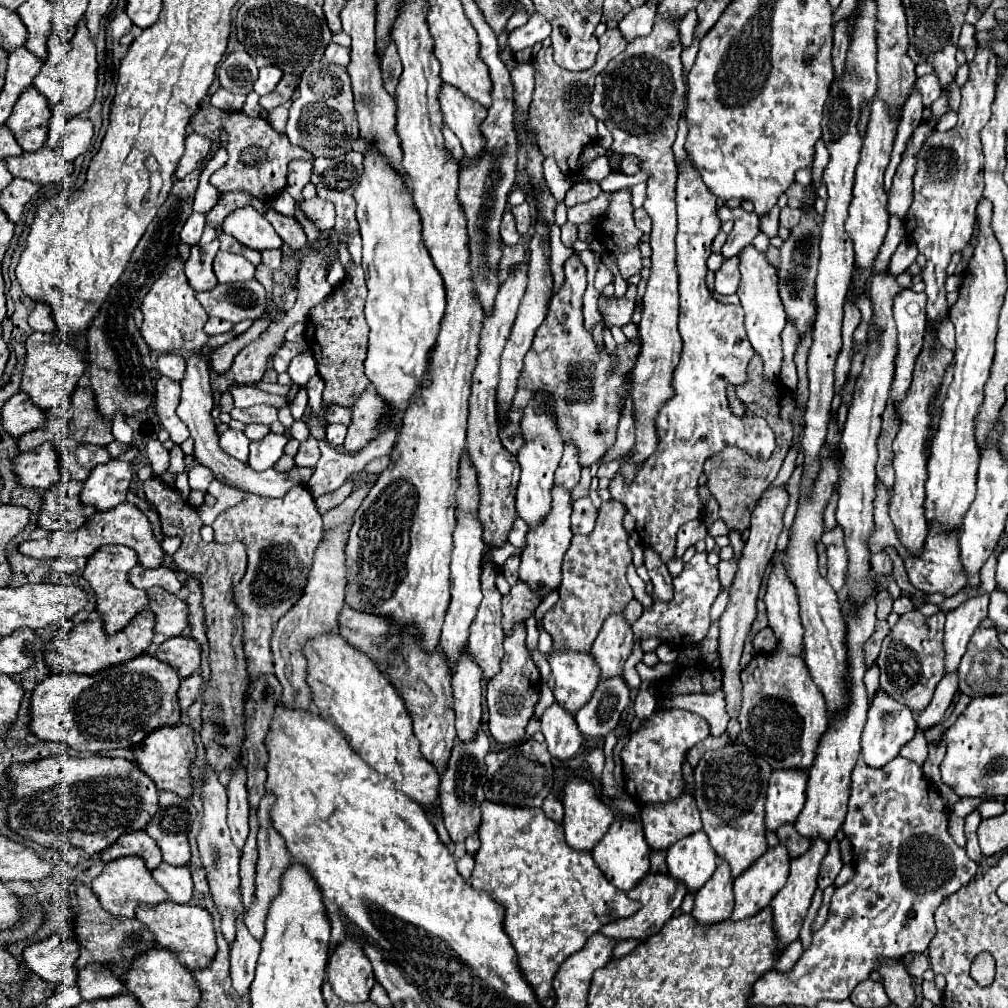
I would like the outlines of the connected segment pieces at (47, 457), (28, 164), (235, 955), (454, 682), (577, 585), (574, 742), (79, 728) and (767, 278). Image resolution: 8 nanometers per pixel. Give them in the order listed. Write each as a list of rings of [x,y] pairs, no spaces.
[[[43,443],[29,453],[19,453],[13,461],[13,473],[23,487],[45,489],[57,483],[55,469],[59,465],[59,457],[51,443]]]
[[[41,147],[39,151],[23,153],[19,157],[7,157],[5,161],[13,177],[31,179],[39,185],[57,183],[73,171],[73,163],[67,161],[61,151],[51,147]]]
[[[239,917],[237,939],[231,947],[229,961],[231,961],[231,985],[241,997],[247,997],[247,993],[249,993],[249,985],[253,981],[253,975],[255,975],[259,949],[261,947],[251,937],[251,933],[247,931],[247,927],[243,923],[243,917]]]
[[[463,655],[459,661],[459,671],[451,677],[451,687],[453,687],[453,709],[455,709],[455,727],[457,727],[457,737],[463,743],[469,743],[477,739],[477,729],[481,721],[481,699],[483,699],[483,689],[481,689],[481,675],[479,675],[479,665],[469,657]]]
[[[603,501],[593,533],[585,537],[573,535],[563,561],[559,601],[543,617],[543,627],[551,635],[555,651],[589,653],[603,621],[613,613],[623,613],[633,599],[633,591],[625,577],[631,563],[631,549],[627,545],[629,533],[623,529],[623,515],[625,507],[621,501]]]
[[[553,703],[541,717],[543,735],[547,743],[547,751],[551,757],[559,761],[571,759],[579,747],[583,737],[579,735],[579,729],[575,727],[575,717],[567,715],[557,703]]]
[[[139,655],[137,659],[103,669],[95,675],[49,675],[33,691],[29,707],[29,731],[41,741],[59,741],[79,753],[99,753],[131,747],[135,743],[141,743],[151,731],[163,725],[177,725],[181,721],[179,703],[175,699],[179,681],[179,675],[175,675],[167,663],[159,663],[149,655]]]
[[[749,245],[747,249],[743,249],[743,253],[739,255],[741,263],[741,283],[737,289],[741,307],[745,309],[745,331],[747,337],[751,341],[751,347],[755,349],[755,353],[763,359],[763,379],[767,381],[777,381],[779,379],[779,371],[781,371],[781,331],[785,327],[785,311],[783,305],[779,303],[779,291],[777,291],[777,283],[775,283],[775,267],[771,267],[765,259],[763,253],[759,253],[753,245]]]

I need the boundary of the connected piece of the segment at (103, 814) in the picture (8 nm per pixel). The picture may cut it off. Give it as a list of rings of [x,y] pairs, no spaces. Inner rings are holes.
[[[47,757],[33,763],[15,763],[7,771],[7,777],[13,781],[13,797],[7,805],[7,827],[43,847],[63,849],[65,845],[79,847],[85,853],[101,853],[115,839],[127,831],[141,831],[147,825],[147,819],[157,811],[159,791],[139,767],[125,759],[109,757]]]

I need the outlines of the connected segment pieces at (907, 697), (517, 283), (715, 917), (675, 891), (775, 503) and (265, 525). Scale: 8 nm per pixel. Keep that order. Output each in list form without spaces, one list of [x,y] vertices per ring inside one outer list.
[[[915,609],[901,615],[897,625],[883,639],[883,647],[877,659],[881,689],[895,701],[909,707],[913,713],[921,713],[923,709],[927,709],[937,683],[943,679],[943,625],[943,613],[925,617],[921,611]]]
[[[523,265],[507,283],[499,287],[499,293],[493,303],[491,315],[483,321],[483,335],[479,343],[479,359],[477,367],[473,369],[471,377],[471,395],[469,395],[469,429],[467,429],[467,451],[471,455],[471,461],[477,469],[477,481],[481,491],[479,501],[479,521],[483,525],[483,543],[487,547],[503,547],[507,543],[507,535],[515,523],[515,491],[519,483],[519,463],[517,459],[501,447],[499,435],[497,435],[497,385],[499,385],[499,359],[503,353],[503,347],[509,339],[517,307],[521,303],[521,297],[525,295],[527,287],[527,265]]]
[[[723,863],[715,869],[713,877],[697,891],[691,915],[699,925],[715,925],[729,919],[733,911],[733,879]]]
[[[647,875],[635,889],[631,889],[629,893],[629,899],[635,899],[641,903],[641,909],[627,917],[627,919],[619,919],[619,921],[613,921],[609,925],[603,925],[599,929],[599,933],[603,933],[605,937],[609,939],[615,939],[615,941],[625,941],[625,939],[639,939],[639,941],[647,941],[651,935],[655,935],[663,923],[667,919],[671,919],[673,911],[679,909],[683,897],[687,895],[687,891],[683,891],[683,883],[675,883],[669,875]]]
[[[777,487],[777,489],[769,489],[763,493],[761,501],[757,503],[753,515],[751,515],[751,527],[749,527],[749,539],[743,547],[743,555],[739,559],[737,565],[737,573],[733,579],[733,585],[729,589],[729,603],[727,609],[723,611],[721,619],[719,619],[719,663],[721,663],[721,671],[723,671],[723,693],[725,693],[725,709],[729,717],[737,717],[741,711],[741,653],[743,653],[743,643],[749,635],[751,623],[755,621],[757,615],[757,595],[759,595],[759,587],[761,587],[761,579],[765,573],[765,567],[769,563],[769,559],[775,553],[775,543],[777,543],[777,535],[783,529],[783,511],[787,507],[789,495],[785,487]]]
[[[299,485],[281,499],[245,493],[245,499],[239,505],[223,511],[211,527],[215,531],[215,543],[241,541],[247,547],[249,567],[239,587],[235,587],[235,603],[243,613],[243,641],[249,661],[249,673],[251,679],[255,675],[263,675],[263,671],[273,673],[269,647],[273,623],[277,623],[279,617],[283,617],[297,603],[299,595],[303,593],[303,585],[307,585],[313,551],[321,541],[321,515],[309,489]]]

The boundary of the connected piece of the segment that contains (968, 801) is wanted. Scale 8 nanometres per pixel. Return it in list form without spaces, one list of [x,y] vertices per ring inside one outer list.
[[[962,798],[952,808],[952,813],[965,818],[971,811],[973,811],[980,803],[982,799],[976,798]]]

